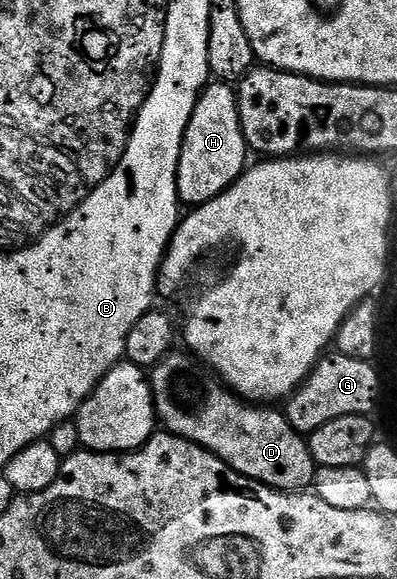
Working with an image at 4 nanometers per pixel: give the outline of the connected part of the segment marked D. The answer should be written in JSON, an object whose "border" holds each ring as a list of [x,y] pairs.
{"border":[[[176,354],[165,355],[163,361],[157,363],[150,371],[156,418],[167,434],[192,440],[199,447],[204,447],[222,461],[226,461],[226,465],[230,465],[238,473],[264,483],[267,487],[273,487],[276,491],[303,492],[313,486],[317,465],[312,459],[307,438],[288,424],[287,414],[283,410],[271,411],[273,409],[271,406],[257,405],[241,399],[235,391],[225,386],[207,366],[201,365],[191,354]]]}

